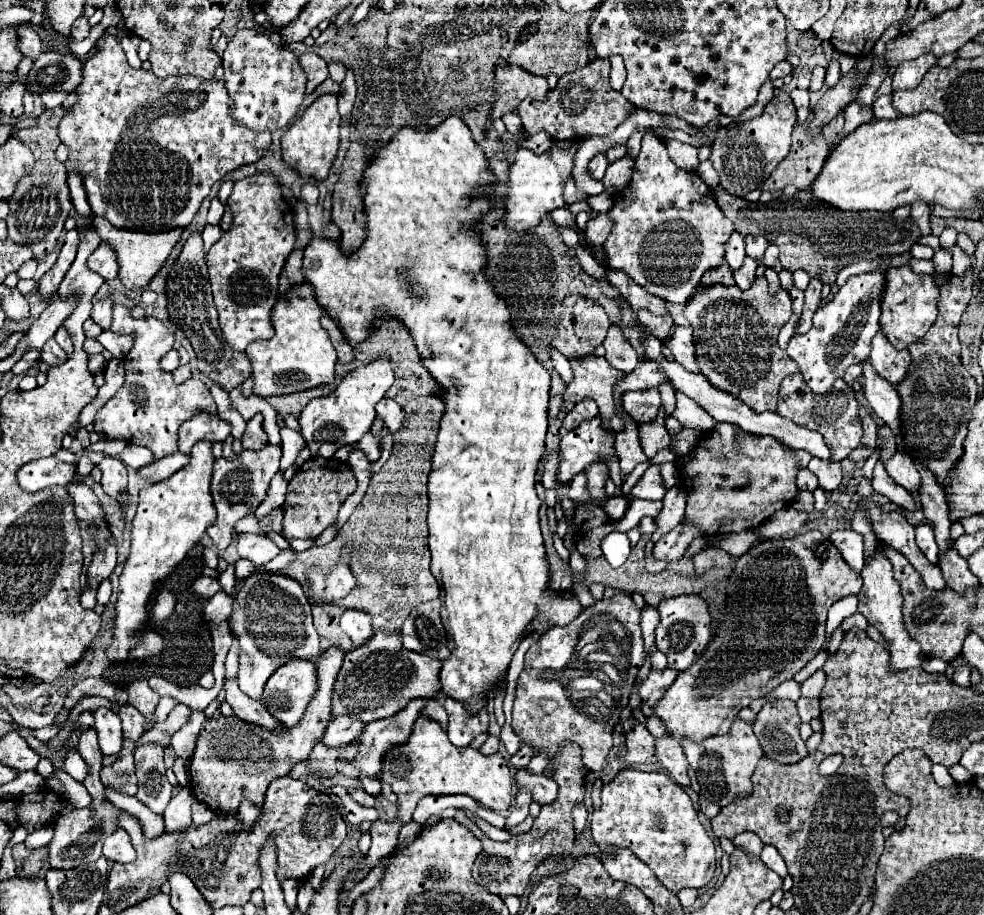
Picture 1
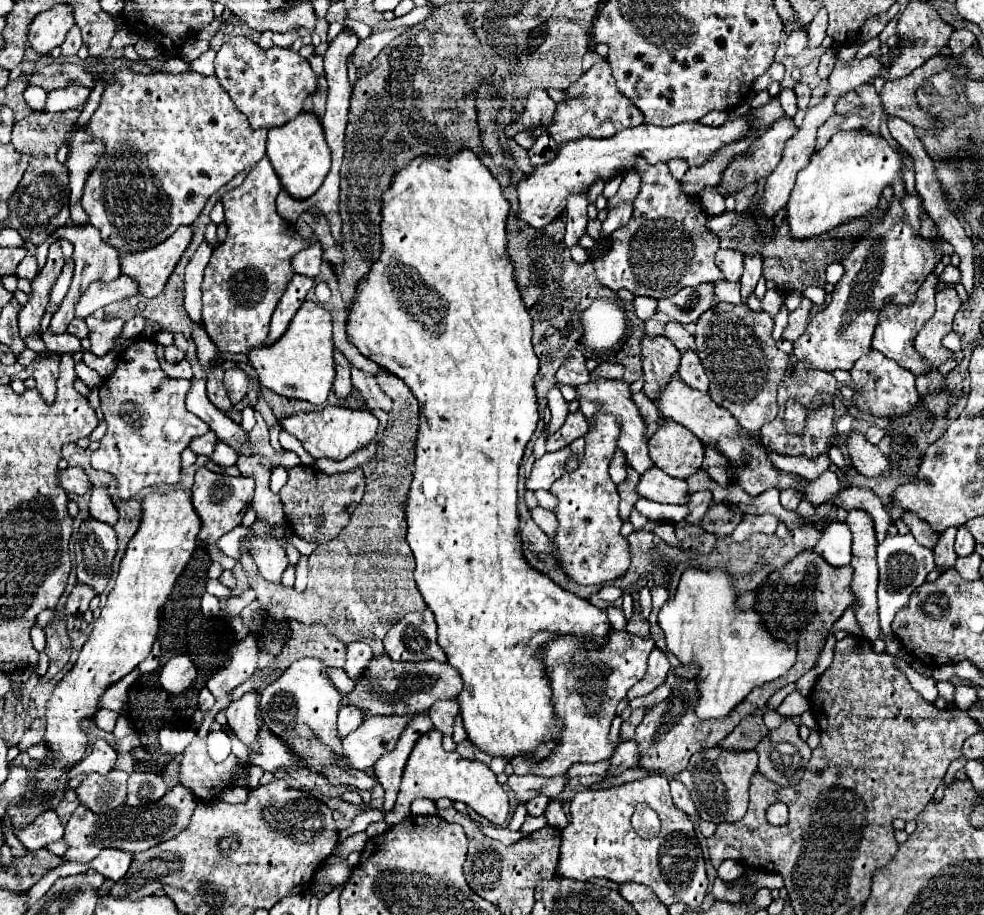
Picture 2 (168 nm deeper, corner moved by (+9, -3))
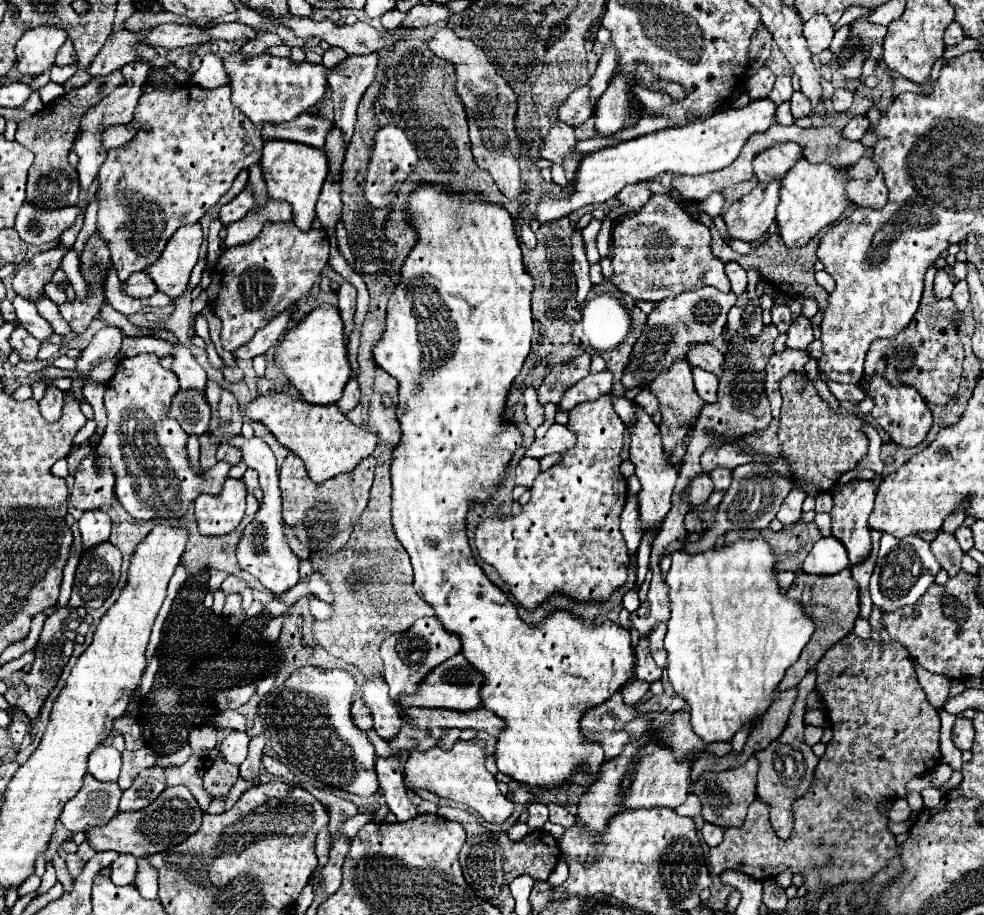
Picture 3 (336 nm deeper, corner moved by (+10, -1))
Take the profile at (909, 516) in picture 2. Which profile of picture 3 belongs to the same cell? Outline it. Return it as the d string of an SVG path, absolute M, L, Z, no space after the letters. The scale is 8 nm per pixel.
M939 533L935 541L931 541L931 551L935 559L941 563L941 567L949 573L949 577L955 577L961 571L961 557L963 551L953 535Z

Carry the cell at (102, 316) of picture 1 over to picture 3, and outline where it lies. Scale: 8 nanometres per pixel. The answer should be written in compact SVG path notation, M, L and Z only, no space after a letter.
M103 327L103 329L91 339L91 343L83 349L81 357L77 359L77 367L75 367L77 377L73 379L73 383L71 383L71 387L69 387L67 393L71 393L79 403L85 401L85 397L83 397L83 379L85 379L85 377L89 375L89 371L95 369L99 363L117 357L117 353L119 353L119 349L121 349L121 341L123 341L121 329L117 329L117 327Z

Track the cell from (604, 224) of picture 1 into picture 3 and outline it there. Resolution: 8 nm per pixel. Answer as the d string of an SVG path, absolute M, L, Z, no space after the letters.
M641 181L637 185L627 185L617 197L623 207L627 207L631 213L637 213L649 201L651 195L653 193L649 191L649 181Z

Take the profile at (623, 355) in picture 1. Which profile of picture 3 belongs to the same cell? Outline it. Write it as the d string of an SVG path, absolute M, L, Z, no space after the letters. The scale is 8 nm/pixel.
M601 371L597 375L591 373L589 377L583 377L577 385L567 389L565 397L559 401L557 407L563 409L563 411L569 411L583 401L595 401L597 397L611 391L611 381L613 381L611 371Z

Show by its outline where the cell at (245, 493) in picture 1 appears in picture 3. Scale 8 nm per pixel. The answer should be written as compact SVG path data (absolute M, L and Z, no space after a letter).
M227 479L221 495L199 495L195 501L195 517L199 533L207 537L221 537L237 529L245 515L247 489L239 479Z

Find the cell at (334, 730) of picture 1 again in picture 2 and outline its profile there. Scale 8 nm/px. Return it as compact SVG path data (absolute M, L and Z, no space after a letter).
M348 705L348 707L342 707L342 709L338 711L338 723L336 723L336 727L338 727L338 735L340 735L340 737L350 735L350 733L356 731L360 725L362 725L362 713L360 713L356 707Z

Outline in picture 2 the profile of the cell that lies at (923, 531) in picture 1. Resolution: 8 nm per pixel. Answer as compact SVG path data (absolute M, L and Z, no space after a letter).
M896 535L886 537L884 543L878 545L878 567L880 567L880 585L878 585L878 607L880 607L880 627L886 639L894 639L894 631L890 627L894 615L898 609L902 609L908 603L910 593L920 587L926 579L926 575L934 569L934 555L932 549L922 547L914 535Z

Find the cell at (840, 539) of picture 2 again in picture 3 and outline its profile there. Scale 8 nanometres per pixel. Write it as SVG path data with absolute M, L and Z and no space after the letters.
M823 537L809 551L801 569L811 575L835 575L845 567L849 567L849 559L843 543L835 537Z

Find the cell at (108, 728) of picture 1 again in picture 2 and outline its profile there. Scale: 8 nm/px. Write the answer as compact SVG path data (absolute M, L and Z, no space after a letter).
M98 737L94 741L94 747L92 747L92 753L88 757L84 757L78 765L69 770L66 785L78 773L100 773L100 775L106 775L116 763L116 751L102 739Z

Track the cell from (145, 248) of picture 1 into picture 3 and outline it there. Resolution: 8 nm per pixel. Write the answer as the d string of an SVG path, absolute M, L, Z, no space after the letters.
M199 223L177 229L177 233L167 241L159 261L145 271L151 275L159 291L167 293L169 297L179 297L187 289L191 269L199 259L201 241L203 233Z

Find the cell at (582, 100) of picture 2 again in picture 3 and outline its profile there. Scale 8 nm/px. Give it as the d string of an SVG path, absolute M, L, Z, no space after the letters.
M589 117L585 125L575 127L575 135L577 135L577 139L593 139L593 137L597 137L599 133L593 129L593 117Z

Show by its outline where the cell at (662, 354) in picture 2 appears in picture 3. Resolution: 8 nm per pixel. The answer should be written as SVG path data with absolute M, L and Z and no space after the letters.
M675 361L667 373L661 373L653 381L653 385L649 385L649 389L659 399L659 405L661 405L663 421L661 421L659 429L661 429L661 437L663 437L663 449L667 455L673 455L675 447L679 443L687 441L689 429L695 425L701 409L705 407L705 401L701 401L701 397L697 397L697 391L693 389L691 365L687 361Z

